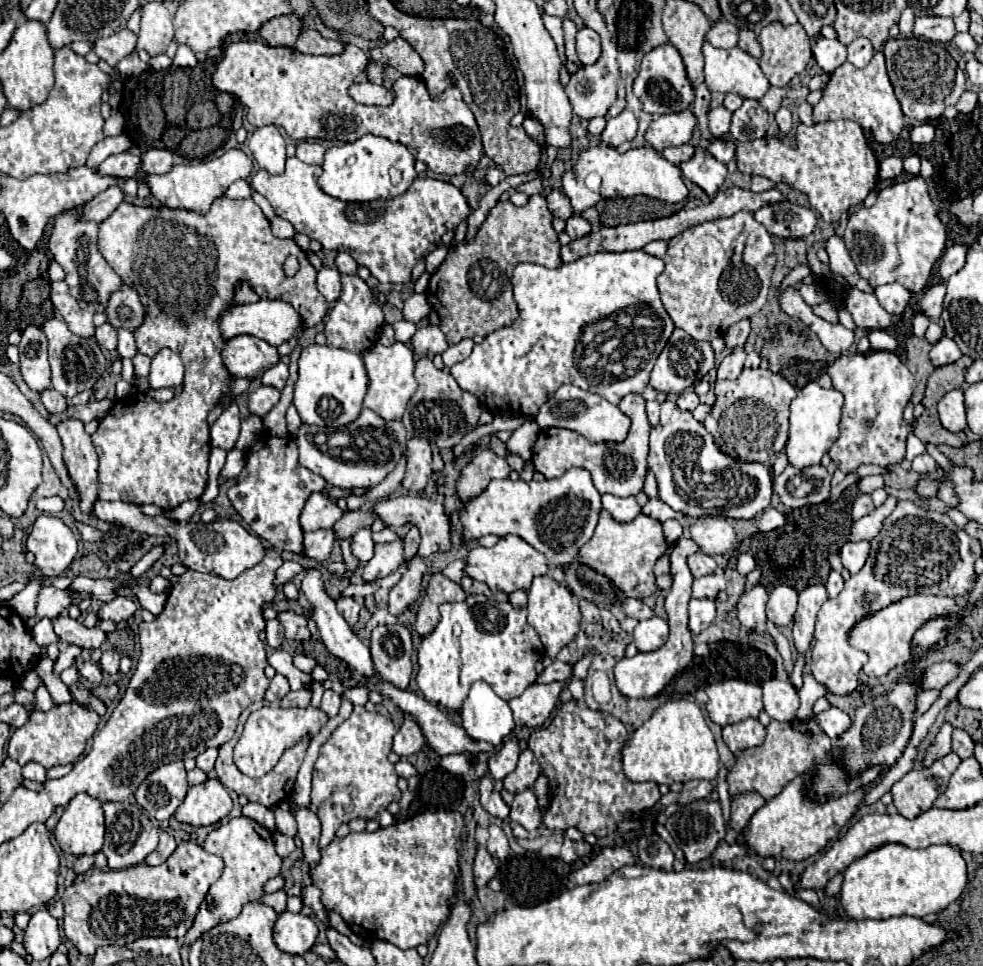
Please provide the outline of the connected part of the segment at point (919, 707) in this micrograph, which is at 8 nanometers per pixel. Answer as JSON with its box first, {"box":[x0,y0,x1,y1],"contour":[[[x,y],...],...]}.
{"box":[916,690,938,714],"contour":[[[924,690],[924,692],[920,692],[918,698],[916,698],[916,714],[924,714],[932,706],[932,702],[936,698],[938,698],[936,690]]]}

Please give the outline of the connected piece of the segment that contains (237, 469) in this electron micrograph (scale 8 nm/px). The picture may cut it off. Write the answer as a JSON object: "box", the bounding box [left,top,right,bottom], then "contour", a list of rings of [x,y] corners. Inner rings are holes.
{"box":[222,448,246,480],"contour":[[[234,448],[234,450],[226,456],[226,464],[224,464],[224,468],[222,468],[222,476],[224,476],[226,480],[234,480],[234,478],[242,472],[244,464],[246,464],[246,460],[244,460],[244,452]]]}

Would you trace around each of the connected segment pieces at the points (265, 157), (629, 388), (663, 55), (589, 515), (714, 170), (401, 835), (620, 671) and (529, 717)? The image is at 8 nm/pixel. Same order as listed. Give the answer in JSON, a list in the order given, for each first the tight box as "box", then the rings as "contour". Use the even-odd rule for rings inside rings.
[{"box":[248,126,286,174],"contour":[[[276,126],[256,128],[248,138],[248,148],[258,166],[270,174],[282,174],[286,164],[286,142]]]},{"box":[450,250,666,420],"contour":[[[632,250],[632,252],[620,252],[620,254],[598,252],[592,256],[584,256],[572,264],[562,264],[560,268],[554,268],[554,270],[548,270],[548,268],[538,266],[538,264],[518,264],[514,270],[514,276],[512,276],[514,298],[516,298],[516,304],[520,310],[518,320],[510,328],[502,328],[502,330],[488,334],[482,344],[474,346],[474,350],[468,358],[464,358],[462,362],[458,362],[450,368],[450,374],[456,378],[460,388],[474,394],[488,412],[492,412],[492,414],[508,412],[508,414],[526,416],[530,420],[536,418],[540,404],[562,384],[576,384],[578,388],[590,390],[590,392],[606,398],[612,404],[618,404],[620,398],[630,394],[630,392],[642,394],[644,388],[648,386],[652,362],[646,362],[632,376],[620,376],[618,378],[618,376],[606,374],[604,380],[600,380],[598,384],[592,384],[576,368],[574,348],[576,348],[576,342],[578,342],[582,328],[586,324],[596,322],[600,318],[606,318],[606,316],[610,316],[618,310],[624,310],[628,306],[646,304],[664,318],[666,312],[662,306],[658,282],[656,282],[656,278],[660,276],[662,270],[664,270],[664,262],[656,256],[646,254],[644,250]]]},{"box":[632,44,694,114],"contour":[[[672,44],[656,46],[656,48],[652,48],[650,52],[644,54],[632,88],[634,88],[634,94],[638,96],[638,100],[642,102],[644,112],[650,112],[650,114],[682,112],[694,100],[694,88],[686,78],[684,62],[682,62],[678,50]]]},{"box":[462,468,600,568],"contour":[[[572,468],[560,478],[542,482],[514,482],[510,478],[490,480],[482,494],[462,504],[462,536],[468,542],[488,534],[494,534],[498,538],[514,534],[542,552],[550,560],[550,566],[566,568],[572,560],[576,560],[578,550],[592,538],[600,510],[600,494],[596,492],[592,478],[588,476],[588,472],[584,472],[584,468]]]},{"box":[680,148,726,198],"contour":[[[696,148],[694,156],[680,164],[682,174],[698,184],[710,198],[718,192],[720,184],[726,178],[726,166],[718,162],[706,148]]]},{"box":[310,812,464,948],"contour":[[[422,812],[376,832],[350,832],[346,838],[334,838],[322,848],[322,858],[310,872],[310,878],[322,890],[324,906],[338,912],[360,938],[368,942],[388,940],[398,948],[428,944],[438,926],[448,918],[448,896],[452,896],[452,884],[456,884],[456,876],[460,876],[456,844],[462,826],[464,818],[460,812]]]},{"box":[614,538,698,698],"contour":[[[680,538],[670,554],[670,576],[672,576],[672,588],[666,596],[666,612],[668,612],[668,624],[670,624],[670,638],[668,642],[654,650],[654,652],[638,652],[634,658],[624,658],[614,666],[614,678],[616,686],[622,696],[626,698],[652,698],[658,692],[666,688],[666,684],[682,672],[692,662],[692,634],[688,630],[688,602],[690,602],[690,586],[692,586],[692,574],[686,564],[686,558],[698,550],[698,544],[690,538]]]},{"box":[508,682,564,728],"contour":[[[556,682],[532,684],[524,690],[522,696],[512,698],[508,704],[514,712],[516,724],[526,728],[540,728],[554,710],[562,686],[564,684],[556,684]]]}]

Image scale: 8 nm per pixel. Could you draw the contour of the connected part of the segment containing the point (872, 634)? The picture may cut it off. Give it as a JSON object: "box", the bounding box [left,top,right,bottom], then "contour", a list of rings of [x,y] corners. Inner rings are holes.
{"box":[852,594,960,678],"contour":[[[914,594],[896,604],[890,604],[888,608],[868,616],[868,620],[862,620],[860,624],[856,624],[856,628],[852,630],[852,646],[868,652],[868,656],[870,656],[870,660],[862,668],[864,674],[870,678],[880,678],[880,676],[888,674],[892,668],[904,666],[906,662],[910,662],[916,656],[914,646],[912,646],[912,638],[914,638],[916,630],[922,628],[928,620],[938,618],[938,616],[960,618],[960,608],[956,606],[956,602],[952,598],[946,598],[946,596]]]}

